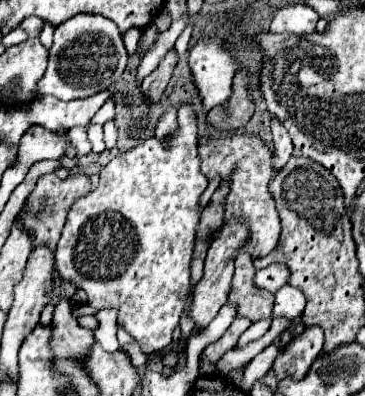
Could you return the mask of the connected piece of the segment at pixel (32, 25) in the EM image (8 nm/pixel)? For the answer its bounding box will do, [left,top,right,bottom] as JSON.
[22,16,42,38]

